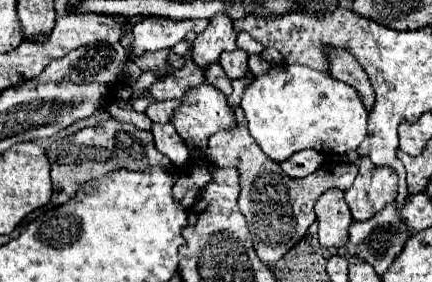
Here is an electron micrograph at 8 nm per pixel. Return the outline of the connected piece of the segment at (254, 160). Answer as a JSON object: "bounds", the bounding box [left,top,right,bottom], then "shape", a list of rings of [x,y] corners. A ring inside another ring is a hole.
{"bounds":[207,125,357,265],"shape":[[[245,125],[213,133],[213,137],[209,137],[207,159],[217,167],[235,167],[239,171],[239,209],[247,219],[255,251],[259,259],[267,265],[279,261],[307,233],[309,225],[315,221],[313,205],[325,191],[333,187],[347,191],[357,177],[357,167],[353,163],[325,161],[321,169],[317,169],[313,175],[303,179],[291,179],[283,173],[281,165],[273,165],[273,161],[269,161],[265,153],[261,153],[253,137],[249,137]]]}

